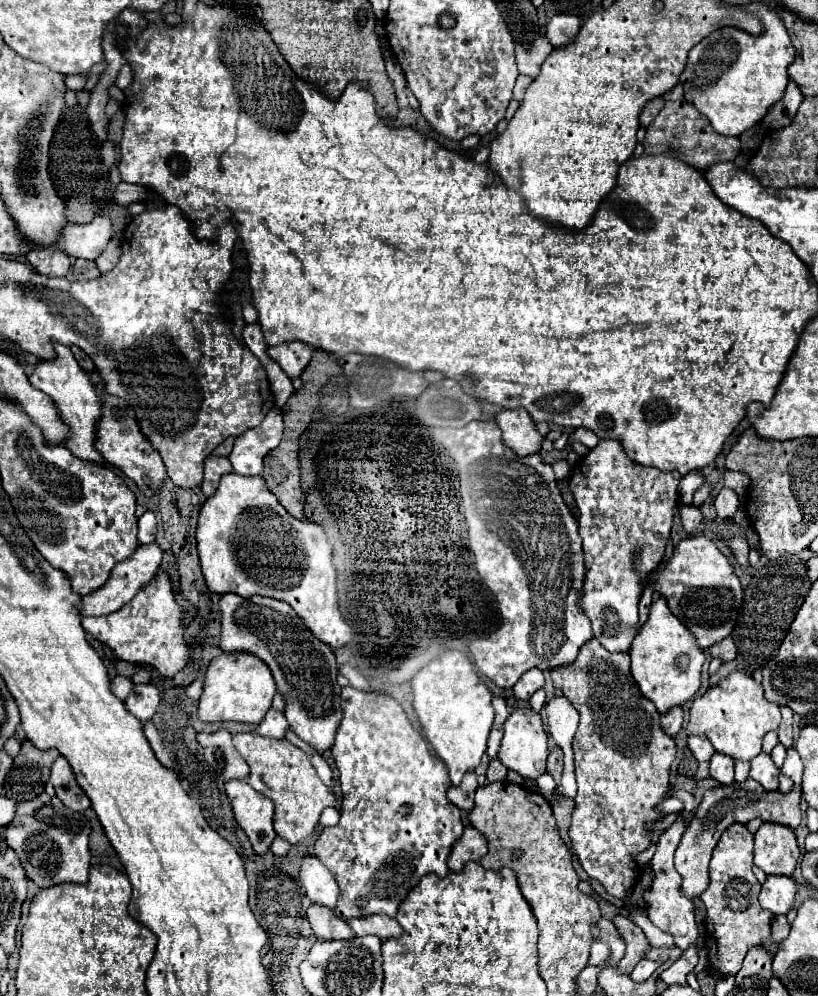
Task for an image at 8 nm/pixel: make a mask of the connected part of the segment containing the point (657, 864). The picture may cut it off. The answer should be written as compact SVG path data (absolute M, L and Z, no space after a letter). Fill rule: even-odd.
M678 817L678 821L666 831L662 833L662 837L658 839L658 851L652 859L652 869L654 869L654 885L650 891L644 893L646 901L648 901L648 919L664 929L664 931L670 931L674 935L674 941L680 949L688 949L690 945L696 945L698 947L698 963L694 967L694 973L698 975L700 971L704 971L708 967L708 951L706 951L706 945L704 941L700 939L700 933L698 933L698 927L694 923L694 907L692 907L692 901L686 899L682 893L680 893L680 883L682 883L682 877L678 875L678 871L674 869L674 851L680 843L680 837L684 833L684 819Z

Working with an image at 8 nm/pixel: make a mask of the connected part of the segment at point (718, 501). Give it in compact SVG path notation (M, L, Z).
M722 487L720 493L716 495L714 499L714 507L716 507L716 513L722 517L722 519L728 519L736 513L736 509L740 507L740 499L738 499L738 493L734 489L728 489L728 487Z

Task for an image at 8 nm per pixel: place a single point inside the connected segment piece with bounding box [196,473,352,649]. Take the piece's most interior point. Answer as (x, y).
(248, 543)

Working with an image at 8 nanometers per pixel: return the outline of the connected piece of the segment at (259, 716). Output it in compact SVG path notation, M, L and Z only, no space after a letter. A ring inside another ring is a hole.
M226 655L212 659L204 673L204 691L198 701L200 721L260 723L272 705L276 685L272 673L254 655Z

